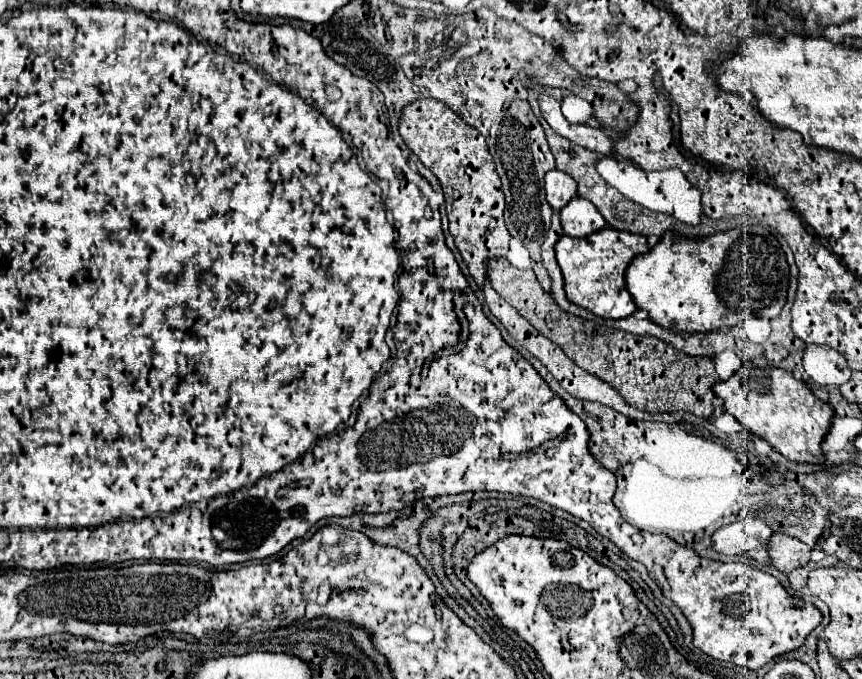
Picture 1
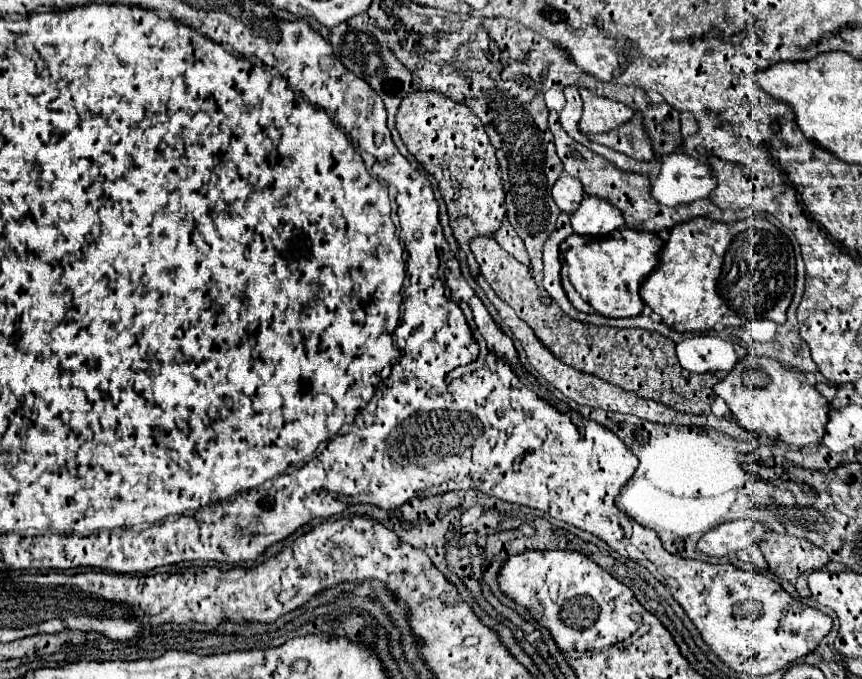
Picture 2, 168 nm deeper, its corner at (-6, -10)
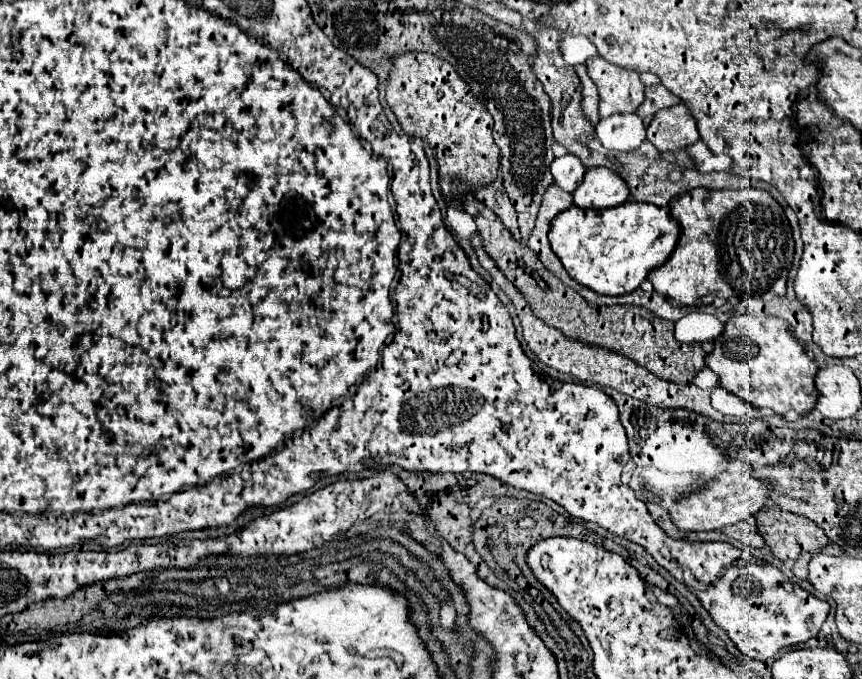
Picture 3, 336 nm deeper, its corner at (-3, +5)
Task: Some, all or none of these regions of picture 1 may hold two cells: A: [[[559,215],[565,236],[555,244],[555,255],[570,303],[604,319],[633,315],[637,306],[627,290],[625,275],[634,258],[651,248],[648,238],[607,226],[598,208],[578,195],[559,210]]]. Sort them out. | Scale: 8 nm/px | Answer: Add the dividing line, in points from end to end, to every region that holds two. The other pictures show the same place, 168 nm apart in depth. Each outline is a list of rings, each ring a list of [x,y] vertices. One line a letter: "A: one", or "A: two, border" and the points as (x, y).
A: two, border (606, 225), (584, 237), (565, 235)

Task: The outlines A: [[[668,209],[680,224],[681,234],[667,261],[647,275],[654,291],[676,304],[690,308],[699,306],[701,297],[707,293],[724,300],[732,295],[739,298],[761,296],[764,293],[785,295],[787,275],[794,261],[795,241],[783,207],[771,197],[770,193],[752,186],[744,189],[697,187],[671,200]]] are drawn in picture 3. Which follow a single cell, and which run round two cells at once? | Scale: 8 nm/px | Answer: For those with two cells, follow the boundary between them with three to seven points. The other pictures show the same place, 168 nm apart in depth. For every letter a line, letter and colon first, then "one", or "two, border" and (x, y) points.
A: one

